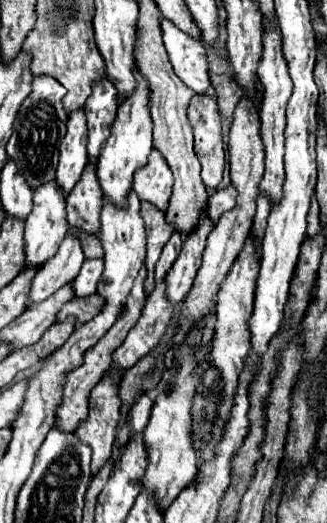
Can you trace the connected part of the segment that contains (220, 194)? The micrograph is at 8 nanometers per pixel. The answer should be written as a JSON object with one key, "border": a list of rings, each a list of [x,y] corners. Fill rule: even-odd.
{"border":[[[231,185],[225,187],[225,189],[221,189],[221,191],[211,193],[209,205],[207,205],[207,215],[211,217],[213,223],[217,223],[219,217],[221,217],[225,211],[229,211],[229,209],[235,207],[235,197],[237,197],[237,193],[235,193],[235,189],[233,189]]]}

